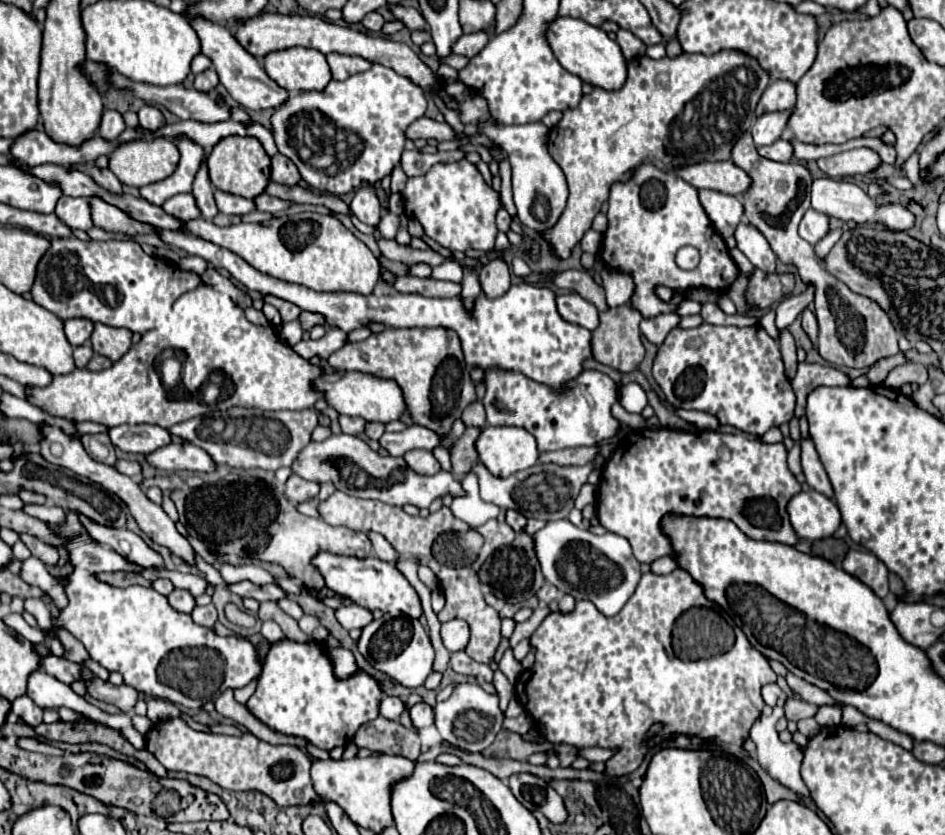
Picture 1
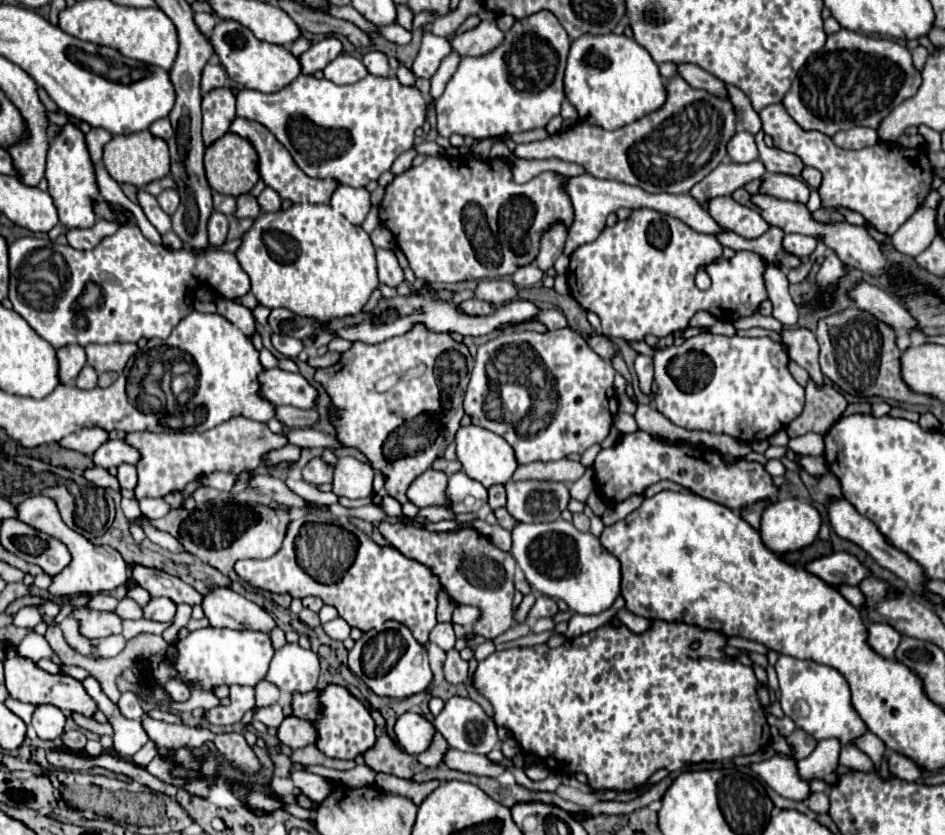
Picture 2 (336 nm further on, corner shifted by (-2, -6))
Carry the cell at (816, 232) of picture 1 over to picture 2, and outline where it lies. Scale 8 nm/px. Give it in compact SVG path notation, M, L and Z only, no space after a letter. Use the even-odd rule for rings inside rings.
M786 234L782 248L784 248L784 252L788 252L792 256L806 258L816 250L816 238L804 236L804 234Z

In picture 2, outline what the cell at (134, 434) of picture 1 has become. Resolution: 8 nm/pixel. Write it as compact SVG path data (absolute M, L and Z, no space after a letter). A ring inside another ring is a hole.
M84 428L74 432L72 436L64 436L64 440L60 440L60 446L92 456L96 448L102 446L106 440L108 440L108 432L104 432L102 428Z

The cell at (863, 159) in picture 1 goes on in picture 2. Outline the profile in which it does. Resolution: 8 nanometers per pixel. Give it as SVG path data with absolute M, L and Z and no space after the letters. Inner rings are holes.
M804 168L802 170L802 180L810 186L810 188L818 188L822 182L822 174L816 168Z

